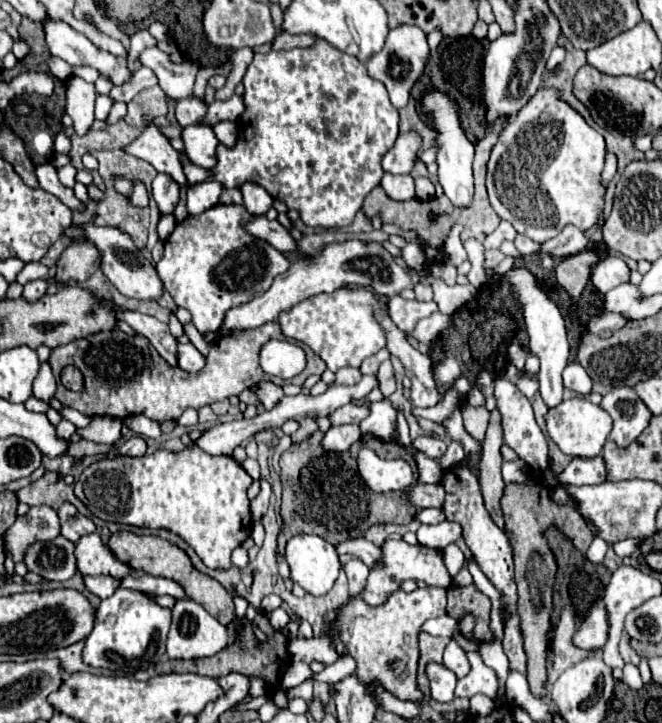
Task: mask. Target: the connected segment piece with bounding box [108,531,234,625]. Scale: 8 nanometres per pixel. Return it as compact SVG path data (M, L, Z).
M118 531L112 533L108 547L118 555L120 561L128 563L132 569L136 571L144 571L148 575L154 577L166 577L166 579L174 579L176 583L180 583L186 591L186 595L200 603L210 615L214 615L220 623L228 625L234 619L234 603L232 603L232 595L212 577L208 577L206 573L198 571L192 563L190 557L186 555L184 549L180 549L178 545L162 539L162 537L152 537L152 535L136 535L132 531Z

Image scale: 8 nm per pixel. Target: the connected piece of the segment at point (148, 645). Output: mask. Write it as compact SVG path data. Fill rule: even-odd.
M116 589L108 599L102 599L94 613L94 629L86 637L82 661L90 667L110 669L114 673L132 675L138 669L150 669L166 651L172 611L156 605L140 591Z

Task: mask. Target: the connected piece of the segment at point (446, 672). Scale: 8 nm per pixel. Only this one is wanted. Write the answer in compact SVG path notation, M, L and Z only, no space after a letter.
M430 661L426 665L426 677L430 681L430 695L434 701L452 701L454 699L456 675L450 669L446 669L442 663Z

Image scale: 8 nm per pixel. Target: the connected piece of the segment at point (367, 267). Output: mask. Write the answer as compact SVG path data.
M344 241L344 243L328 245L328 247L324 247L322 255L314 255L308 259L294 261L284 275L278 275L274 279L272 287L266 293L254 297L252 301L244 303L244 305L228 309L224 315L224 323L218 331L218 337L222 339L222 337L230 337L238 331L258 329L264 323L278 319L280 313L290 311L300 301L316 297L320 293L332 293L346 283L372 285L378 293L382 293L386 297L394 297L394 295L400 295L400 291L404 291L404 289L414 289L418 281L410 279L410 273L404 267L396 265L392 255L388 251L384 251L378 243Z

